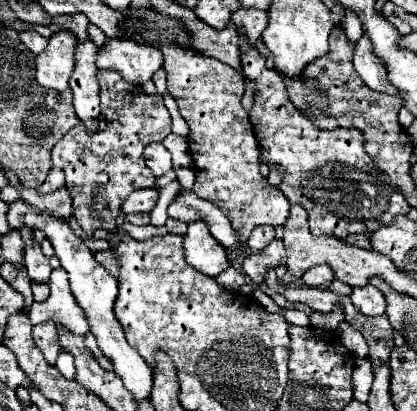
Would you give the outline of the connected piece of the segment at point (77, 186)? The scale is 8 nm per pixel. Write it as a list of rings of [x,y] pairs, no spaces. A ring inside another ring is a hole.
[[[97,70],[97,80],[101,86],[101,114],[107,128],[91,136],[87,128],[79,124],[71,128],[51,152],[53,164],[65,172],[67,188],[73,194],[73,216],[89,236],[93,236],[97,228],[109,230],[109,226],[115,226],[109,218],[121,214],[121,204],[123,198],[129,196],[129,190],[155,186],[155,176],[149,174],[143,162],[143,148],[151,142],[163,142],[171,132],[169,112],[161,94],[143,92],[141,86],[123,80],[117,70]],[[91,204],[97,214],[103,214],[103,226],[93,226]]]

